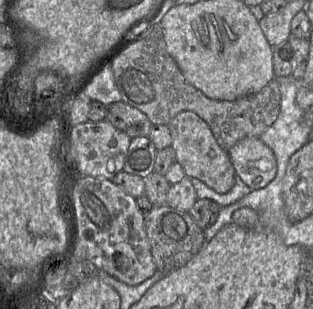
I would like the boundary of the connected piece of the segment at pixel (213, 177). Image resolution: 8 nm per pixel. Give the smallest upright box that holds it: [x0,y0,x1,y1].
[168,111,236,193]

